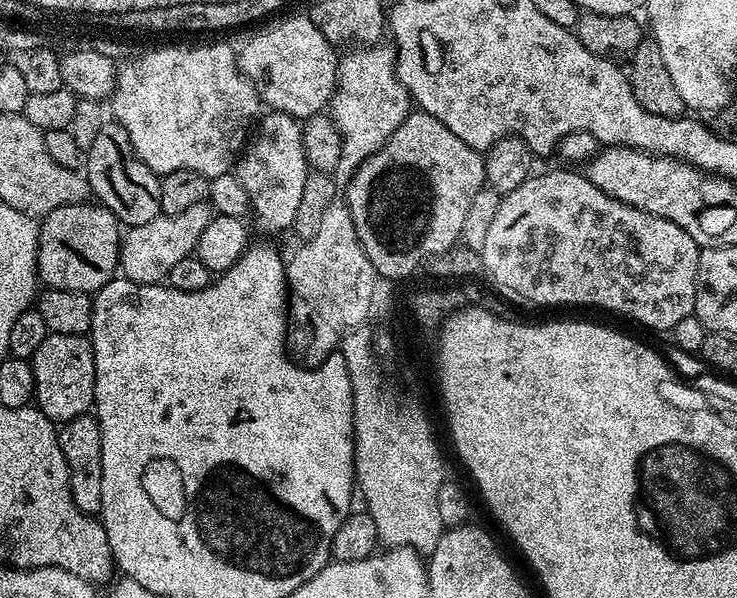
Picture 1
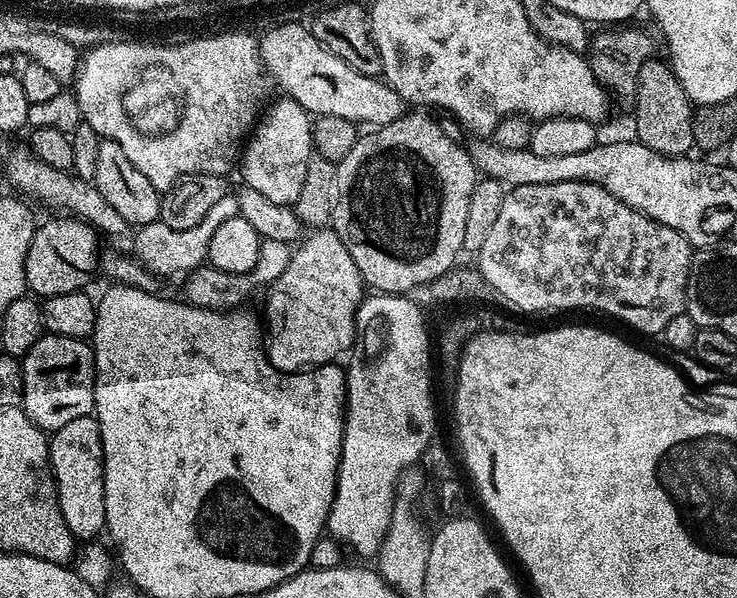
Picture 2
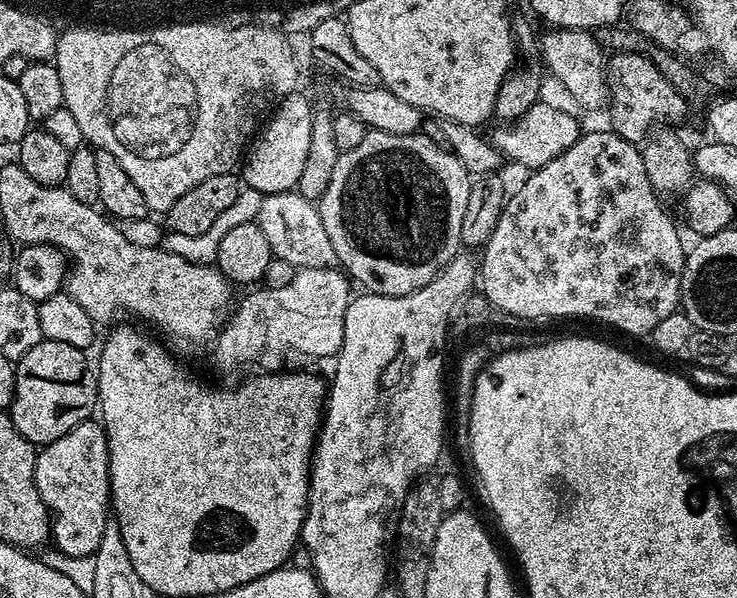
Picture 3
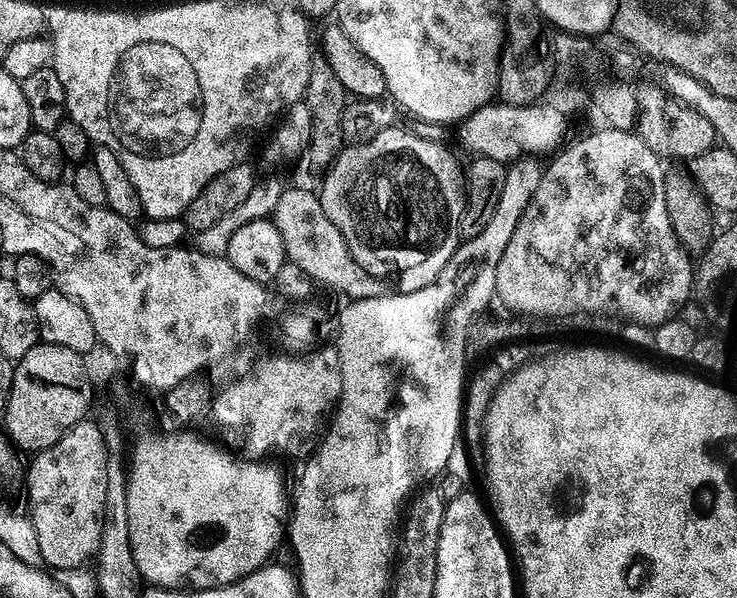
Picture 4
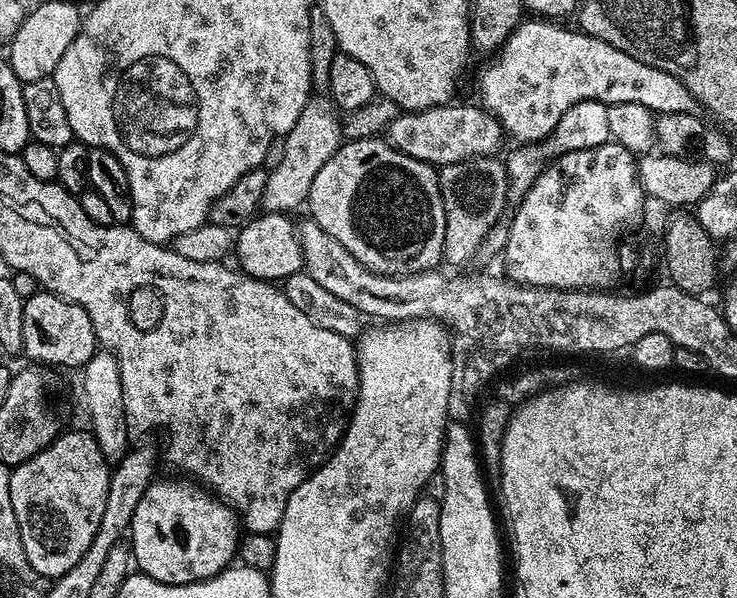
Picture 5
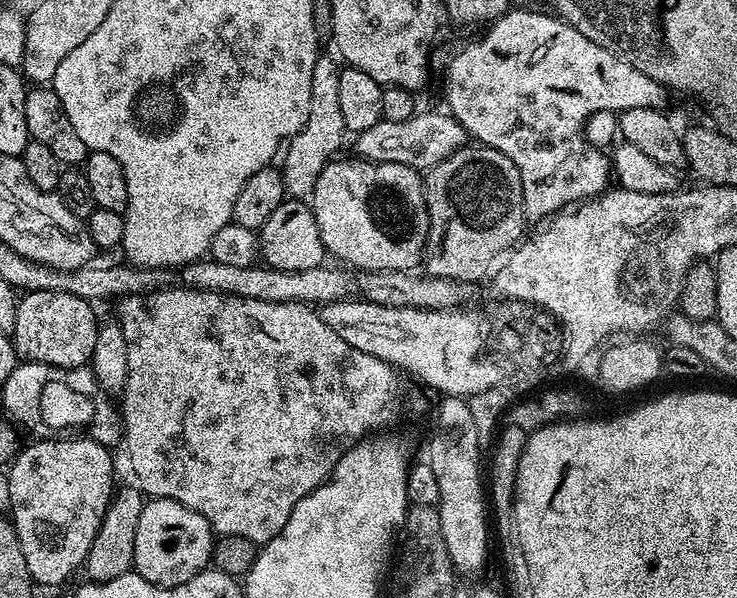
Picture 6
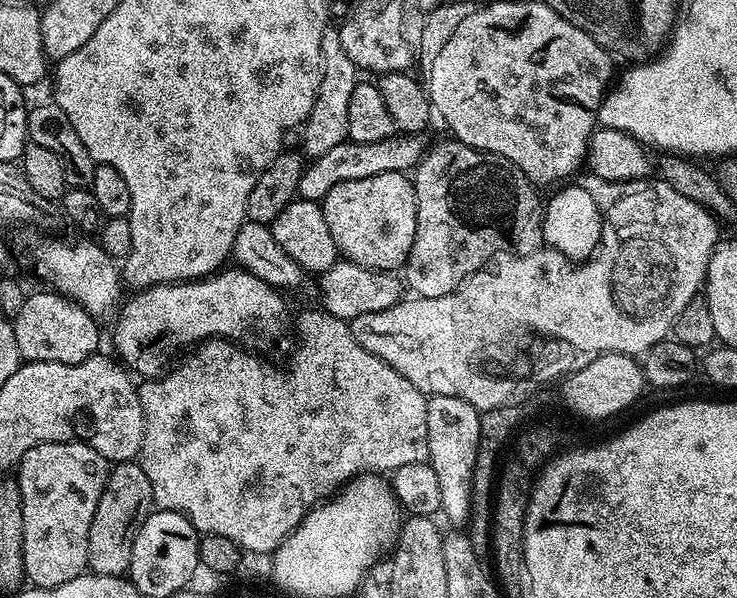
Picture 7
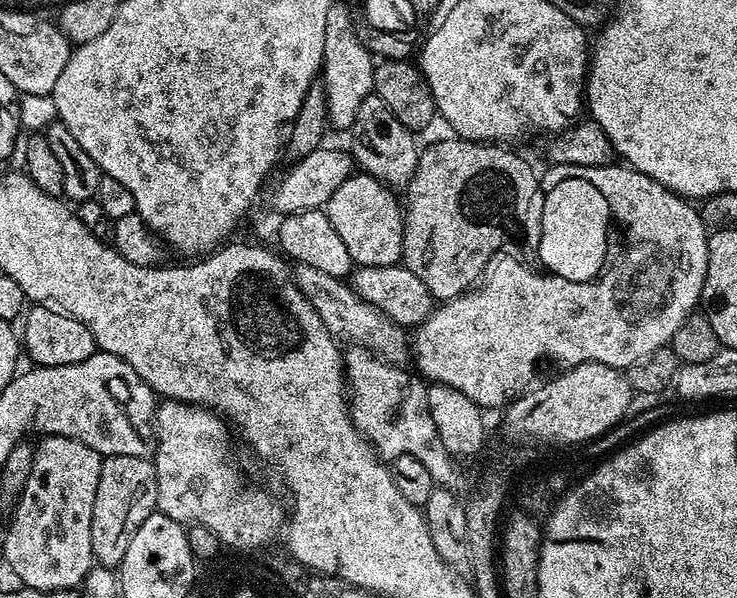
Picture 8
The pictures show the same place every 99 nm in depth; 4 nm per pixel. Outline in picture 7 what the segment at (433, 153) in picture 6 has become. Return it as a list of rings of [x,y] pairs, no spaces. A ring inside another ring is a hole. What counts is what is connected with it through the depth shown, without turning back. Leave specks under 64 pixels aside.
[[[394,134],[382,142],[354,142],[344,140],[338,146],[326,150],[326,154],[315,157],[305,167],[300,179],[299,195],[305,200],[323,201],[324,195],[338,182],[354,182],[358,178],[374,178],[374,174],[386,174],[387,172],[411,173],[420,163],[426,144],[420,141],[416,134]]]

